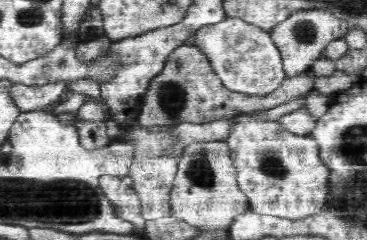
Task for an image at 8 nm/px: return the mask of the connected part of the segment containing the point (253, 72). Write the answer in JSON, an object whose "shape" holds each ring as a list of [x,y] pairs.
{"shape":[[[225,16],[216,24],[197,28],[187,40],[206,56],[223,85],[245,95],[263,95],[280,86],[287,77],[281,51],[272,39],[271,31],[250,24],[240,17]]]}

